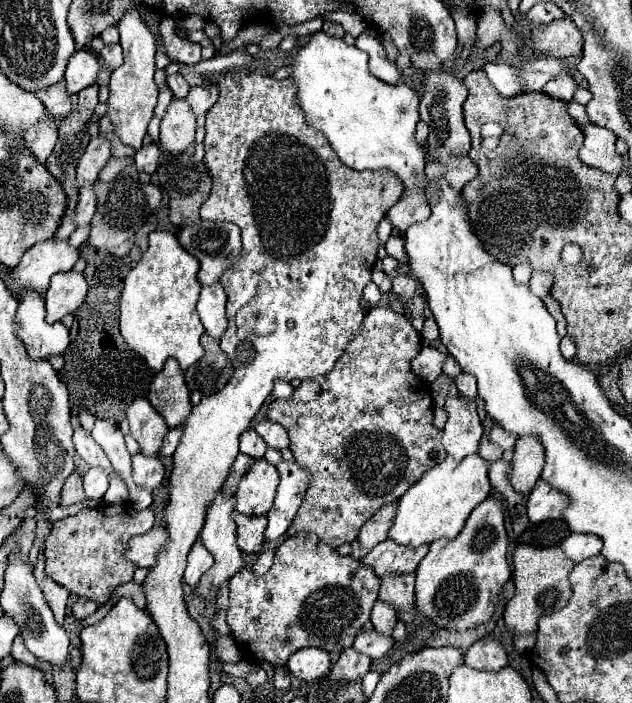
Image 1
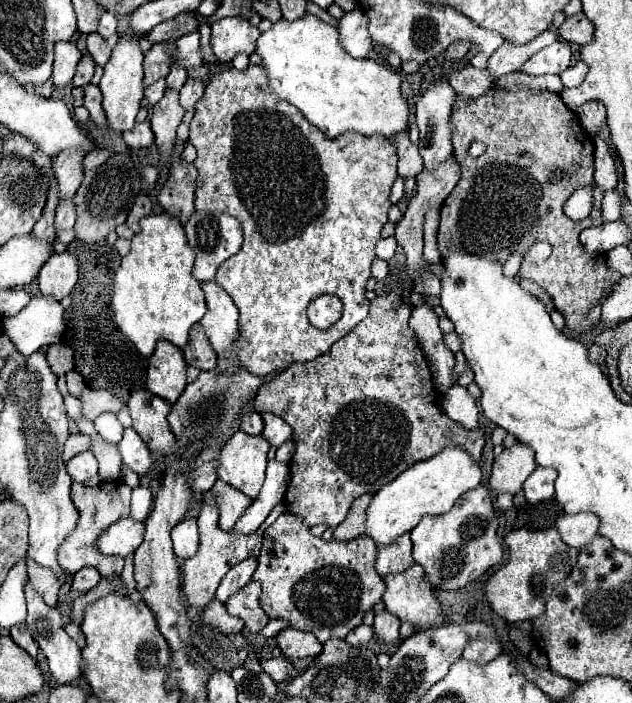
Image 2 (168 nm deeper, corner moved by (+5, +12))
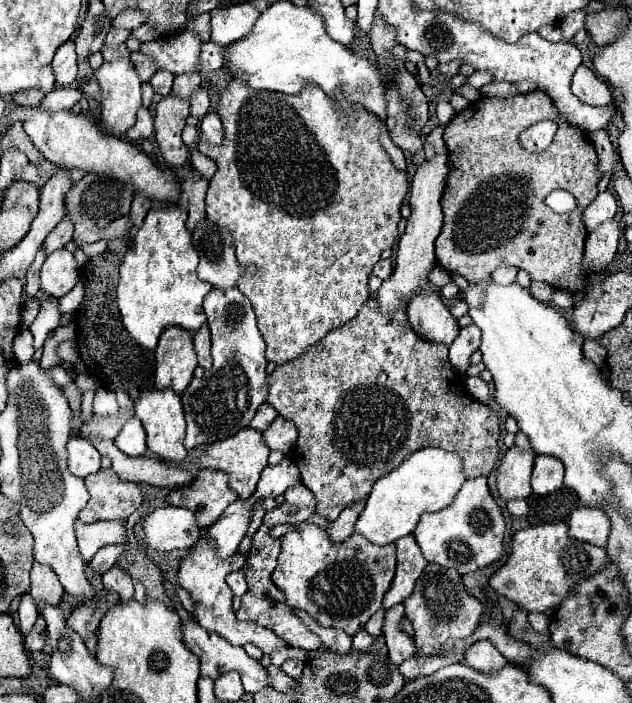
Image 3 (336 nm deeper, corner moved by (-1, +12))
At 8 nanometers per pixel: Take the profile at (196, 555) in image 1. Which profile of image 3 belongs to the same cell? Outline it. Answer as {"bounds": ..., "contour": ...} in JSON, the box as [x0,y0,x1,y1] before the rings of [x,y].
{"bounds":[144,506,200,552],"contour":[[[166,506],[144,516],[144,542],[160,552],[192,548],[200,538],[194,512]]]}

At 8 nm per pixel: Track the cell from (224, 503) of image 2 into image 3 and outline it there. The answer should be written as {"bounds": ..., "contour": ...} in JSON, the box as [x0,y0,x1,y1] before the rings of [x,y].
{"bounds":[168,468,238,528],"contour":[[[210,468],[202,470],[192,484],[172,490],[168,496],[168,504],[192,510],[200,528],[214,526],[234,500],[238,500],[238,494],[230,488],[228,476]]]}

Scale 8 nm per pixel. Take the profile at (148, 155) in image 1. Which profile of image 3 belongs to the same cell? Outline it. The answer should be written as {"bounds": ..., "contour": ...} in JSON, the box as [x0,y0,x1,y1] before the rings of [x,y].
{"bounds":[126,108,154,142],"contour":[[[140,108],[140,112],[138,112],[138,122],[136,122],[134,128],[130,128],[130,130],[126,132],[126,138],[128,138],[130,142],[136,142],[136,140],[146,140],[146,138],[150,138],[152,134],[154,134],[154,120],[152,120],[152,116],[150,116],[150,112],[148,112],[146,108]]]}

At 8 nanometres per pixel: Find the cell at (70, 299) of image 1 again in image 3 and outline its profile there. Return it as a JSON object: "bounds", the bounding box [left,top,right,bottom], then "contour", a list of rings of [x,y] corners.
{"bounds":[40,248,78,298],"contour":[[[66,248],[52,252],[40,272],[42,290],[52,298],[66,296],[78,284],[78,264]]]}

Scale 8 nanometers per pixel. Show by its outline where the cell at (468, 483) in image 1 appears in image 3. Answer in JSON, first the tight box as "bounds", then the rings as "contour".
{"bounds":[356,448,464,544],"contour":[[[440,448],[418,450],[410,454],[410,460],[404,460],[400,468],[396,468],[388,476],[382,476],[374,484],[366,500],[366,508],[356,522],[356,532],[372,544],[392,544],[412,534],[424,512],[438,512],[450,506],[464,482],[464,462],[458,454],[442,452]]]}

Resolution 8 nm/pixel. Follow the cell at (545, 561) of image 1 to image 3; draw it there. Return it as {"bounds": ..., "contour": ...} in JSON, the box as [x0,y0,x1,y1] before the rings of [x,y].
{"bounds":[490,524,606,612],"contour":[[[538,524],[518,530],[512,538],[512,552],[506,564],[494,572],[490,586],[500,596],[512,600],[518,608],[530,612],[548,612],[562,602],[562,596],[578,582],[586,580],[606,564],[604,548],[578,542],[568,536],[568,524]]]}

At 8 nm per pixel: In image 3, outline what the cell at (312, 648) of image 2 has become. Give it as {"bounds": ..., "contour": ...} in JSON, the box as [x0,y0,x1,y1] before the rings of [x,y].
{"bounds":[236,526,322,652],"contour":[[[260,526],[258,532],[254,534],[254,544],[252,544],[252,550],[248,552],[248,560],[244,566],[248,592],[242,596],[242,606],[236,612],[236,618],[238,620],[252,620],[252,622],[272,630],[292,648],[302,648],[308,652],[318,650],[322,646],[320,638],[314,632],[310,632],[310,628],[300,618],[296,618],[290,608],[286,608],[286,604],[282,600],[282,592],[278,592],[278,588],[274,588],[274,584],[270,580],[270,574],[276,568],[278,554],[280,554],[280,540],[272,540],[270,530],[266,526]]]}

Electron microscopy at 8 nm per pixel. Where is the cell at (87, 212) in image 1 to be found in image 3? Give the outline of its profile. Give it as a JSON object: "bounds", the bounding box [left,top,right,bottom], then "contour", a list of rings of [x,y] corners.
{"bounds":[44,216,74,252],"contour":[[[64,216],[58,226],[46,236],[44,240],[44,246],[46,246],[46,252],[54,252],[58,248],[64,248],[70,240],[72,240],[72,234],[74,234],[74,222],[70,220],[70,216]]]}

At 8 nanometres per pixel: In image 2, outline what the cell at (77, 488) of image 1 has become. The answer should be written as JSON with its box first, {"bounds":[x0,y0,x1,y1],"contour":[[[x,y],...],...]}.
{"bounds":[64,432,92,462],"contour":[[[76,432],[76,434],[70,434],[70,438],[66,440],[66,444],[64,444],[64,462],[68,462],[72,456],[76,456],[78,452],[82,452],[82,450],[90,450],[90,444],[92,444],[92,440],[90,440],[90,436],[86,436],[86,434],[82,434],[82,432]]]}

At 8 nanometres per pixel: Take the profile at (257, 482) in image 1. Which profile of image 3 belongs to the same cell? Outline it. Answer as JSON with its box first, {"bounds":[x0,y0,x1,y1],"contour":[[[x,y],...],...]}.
{"bounds":[200,428,270,498],"contour":[[[242,428],[238,434],[222,440],[222,442],[214,442],[200,458],[200,466],[226,472],[230,476],[230,488],[236,490],[240,498],[250,498],[256,490],[262,470],[268,466],[268,452],[270,450],[260,432],[256,432],[252,428]]]}

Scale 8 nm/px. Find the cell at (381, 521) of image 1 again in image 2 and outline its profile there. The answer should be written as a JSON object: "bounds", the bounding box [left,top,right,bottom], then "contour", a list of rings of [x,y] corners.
{"bounds":[334,494,372,542],"contour":[[[364,494],[352,502],[348,516],[334,530],[334,540],[346,542],[346,540],[352,540],[352,538],[364,534],[364,520],[366,520],[366,508],[370,504],[370,498],[372,498],[370,494]]]}

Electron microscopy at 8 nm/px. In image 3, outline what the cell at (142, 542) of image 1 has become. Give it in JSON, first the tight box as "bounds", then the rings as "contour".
{"bounds":[76,520,128,562],"contour":[[[110,520],[110,522],[98,522],[98,524],[76,524],[76,538],[78,548],[84,558],[84,562],[90,562],[92,556],[102,546],[128,546],[128,524],[126,520]]]}

